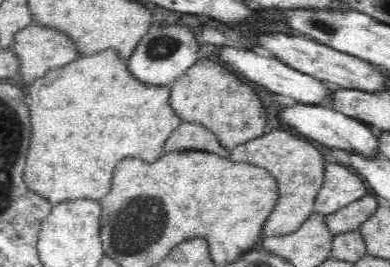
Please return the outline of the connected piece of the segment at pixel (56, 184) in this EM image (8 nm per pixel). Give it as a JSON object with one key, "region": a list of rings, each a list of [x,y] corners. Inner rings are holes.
{"region":[[[110,48],[48,70],[31,83],[26,96],[32,117],[32,145],[23,175],[28,189],[44,196],[54,206],[80,198],[99,200],[110,191],[112,173],[122,159],[138,157],[154,161],[162,157],[166,139],[183,122],[170,107],[171,89],[171,84],[151,86],[136,79],[128,70],[127,61]]]}

